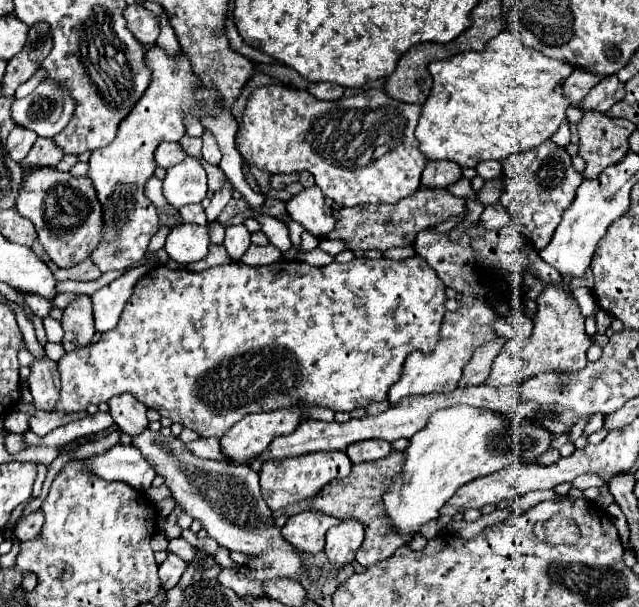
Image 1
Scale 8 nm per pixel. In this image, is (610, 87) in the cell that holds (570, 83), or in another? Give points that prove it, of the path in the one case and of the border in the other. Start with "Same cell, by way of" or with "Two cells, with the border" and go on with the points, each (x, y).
Two cells, with the border (578, 107), (583, 98), (596, 85), (599, 85), (599, 82), (602, 82), (604, 77)

